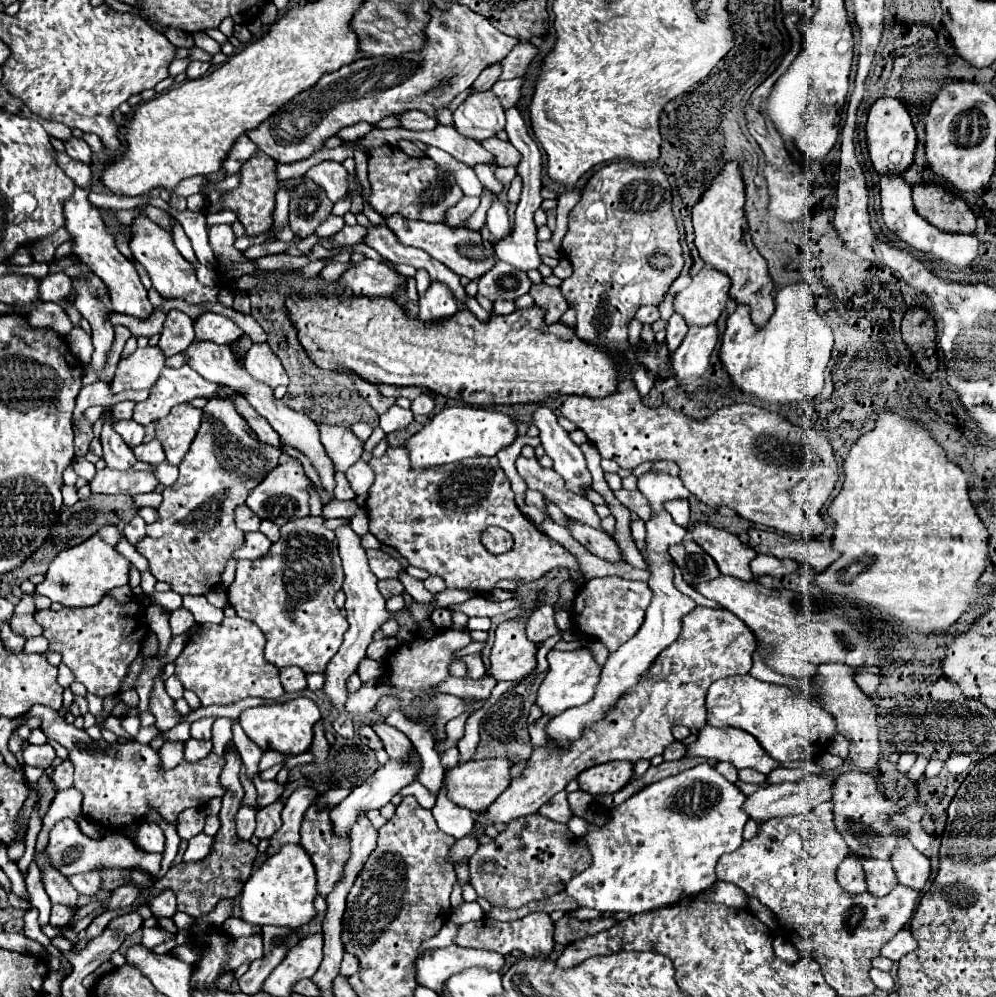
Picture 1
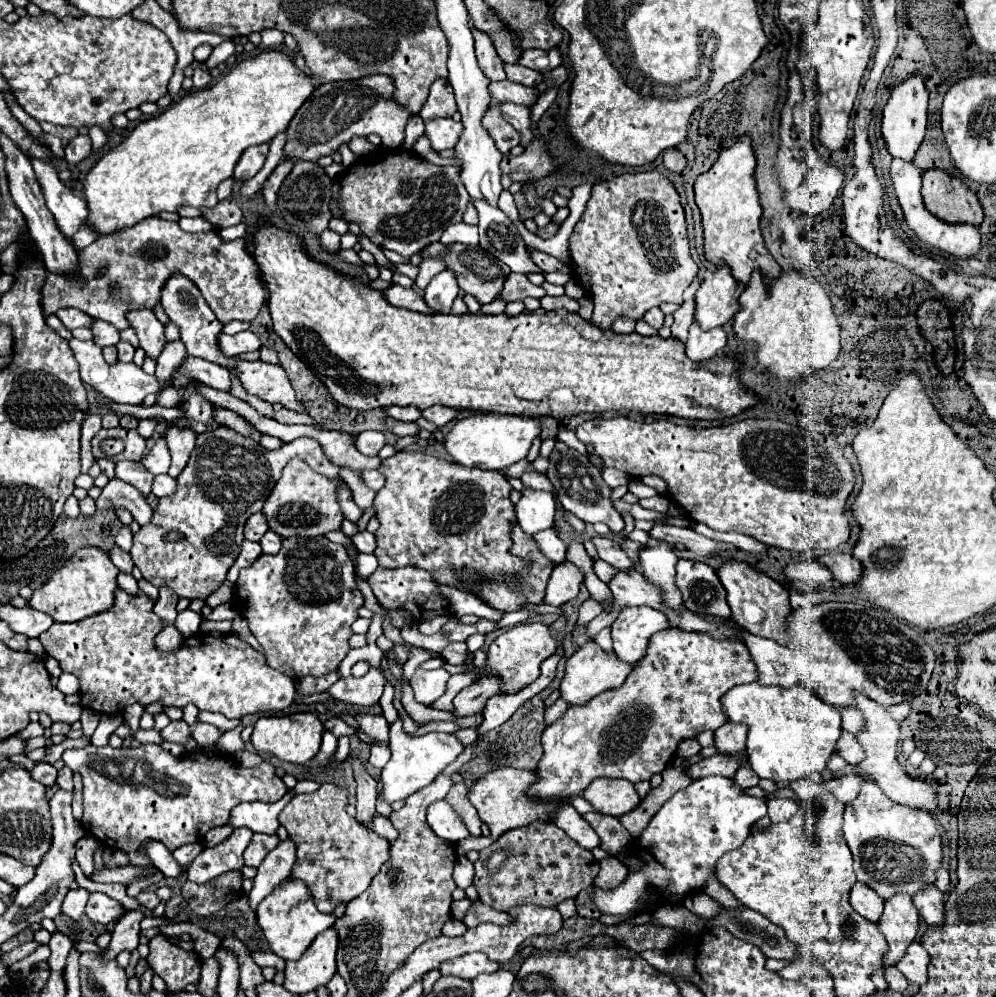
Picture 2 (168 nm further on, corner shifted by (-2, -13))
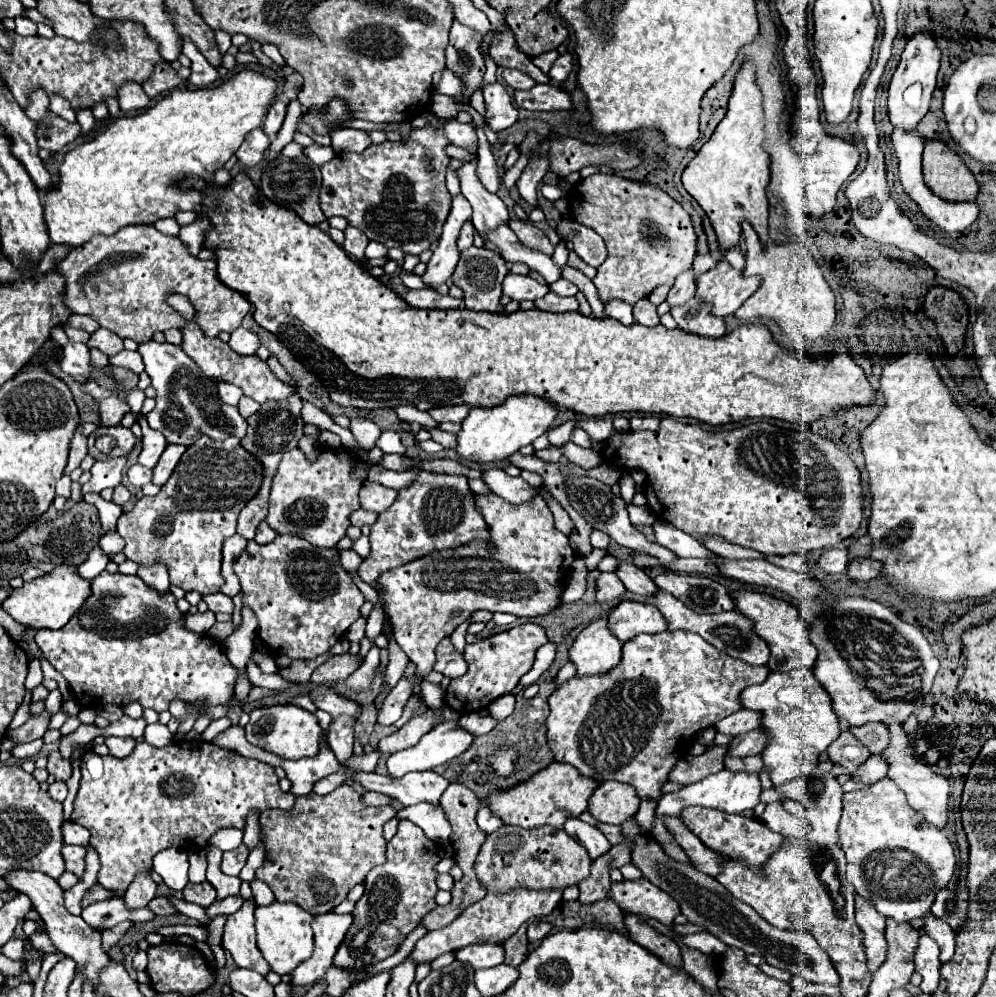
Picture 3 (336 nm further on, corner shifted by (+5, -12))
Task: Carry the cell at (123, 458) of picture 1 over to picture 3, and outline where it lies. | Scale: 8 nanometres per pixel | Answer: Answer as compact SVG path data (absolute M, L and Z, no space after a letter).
M134 464L134 466L130 466L130 470L128 470L128 480L130 480L130 484L134 484L134 486L148 484L148 482L152 480L152 470L148 470L148 468L140 466L140 464Z

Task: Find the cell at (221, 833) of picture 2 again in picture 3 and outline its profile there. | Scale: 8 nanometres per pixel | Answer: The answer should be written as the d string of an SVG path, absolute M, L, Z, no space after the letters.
M224 828L216 832L216 838L212 838L210 842L212 846L218 846L220 850L232 850L238 848L242 844L242 832L240 830L232 830L232 828Z

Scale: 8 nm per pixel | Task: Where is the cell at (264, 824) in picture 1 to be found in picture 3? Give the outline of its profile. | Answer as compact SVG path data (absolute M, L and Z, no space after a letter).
M242 844L240 848L236 848L236 850L224 852L220 870L222 870L224 874L228 874L228 876L238 876L240 870L244 868L244 864L246 864L246 858L248 858L248 848L246 848L244 844Z

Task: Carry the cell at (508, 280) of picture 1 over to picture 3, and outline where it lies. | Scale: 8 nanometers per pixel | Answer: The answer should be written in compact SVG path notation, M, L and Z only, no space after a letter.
M508 274L502 286L504 294L510 296L512 300L538 300L548 294L548 284L538 284L530 276L518 276L518 274Z

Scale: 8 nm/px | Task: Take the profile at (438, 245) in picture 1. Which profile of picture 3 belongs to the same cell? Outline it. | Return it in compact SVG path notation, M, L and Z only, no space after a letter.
M470 246L460 254L454 284L464 290L464 302L470 310L502 312L502 280L508 274L506 262L486 248Z

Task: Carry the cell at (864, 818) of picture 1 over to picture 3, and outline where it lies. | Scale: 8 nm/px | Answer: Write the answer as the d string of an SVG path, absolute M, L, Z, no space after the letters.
M890 778L866 790L844 794L838 846L846 854L846 878L856 894L870 900L882 916L896 918L896 922L912 922L928 914L938 890L956 872L956 856L948 836L920 818Z

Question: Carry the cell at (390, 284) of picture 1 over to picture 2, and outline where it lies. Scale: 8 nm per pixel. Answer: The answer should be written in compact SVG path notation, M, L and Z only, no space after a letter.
M389 285L385 291L383 291L383 297L395 305L395 307L403 307L403 309L409 309L409 311L419 311L419 313L427 313L427 307L423 303L423 297L413 291L413 289L405 289L401 285Z

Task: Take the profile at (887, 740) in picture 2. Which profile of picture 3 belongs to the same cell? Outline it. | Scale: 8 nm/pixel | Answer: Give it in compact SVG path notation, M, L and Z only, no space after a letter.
M888 726L890 730L890 748L882 754L884 758L888 758L888 778L892 778L900 790L904 790L908 804L924 814L924 818L928 822L932 822L936 828L946 830L948 824L948 812L950 812L950 784L948 778L938 774L936 770L932 770L932 766L928 766L914 750L912 740L908 738L908 734L902 730L902 726Z

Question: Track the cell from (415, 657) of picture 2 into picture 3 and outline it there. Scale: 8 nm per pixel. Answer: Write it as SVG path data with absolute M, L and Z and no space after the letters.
M458 720L442 722L436 726L432 732L424 734L420 742L412 748L400 750L388 758L388 772L390 776L398 778L408 772L420 772L420 770L430 770L434 766L440 766L462 752L466 752L472 744L474 736L464 730Z

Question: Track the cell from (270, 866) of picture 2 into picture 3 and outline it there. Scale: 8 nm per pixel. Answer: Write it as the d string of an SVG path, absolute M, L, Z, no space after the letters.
M244 902L244 906L228 916L222 946L232 954L240 968L252 968L266 976L270 972L268 962L262 958L256 946L256 930L254 930L254 902Z

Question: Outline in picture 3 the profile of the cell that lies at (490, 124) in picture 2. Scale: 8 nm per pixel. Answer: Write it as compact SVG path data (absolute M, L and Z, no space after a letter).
M550 50L550 52L542 52L542 54L540 54L540 56L536 56L532 62L534 62L536 66L540 66L540 68L544 68L544 70L548 72L556 58L558 58L558 50Z

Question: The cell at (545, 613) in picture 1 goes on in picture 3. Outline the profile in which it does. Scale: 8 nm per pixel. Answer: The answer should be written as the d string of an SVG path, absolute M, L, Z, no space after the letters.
M522 624L490 638L476 640L474 644L466 644L464 658L468 662L468 672L448 684L444 696L446 706L450 706L460 716L468 712L482 712L490 702L508 694L520 682L520 678L532 668L536 650L546 642L548 638L544 628L538 624Z

